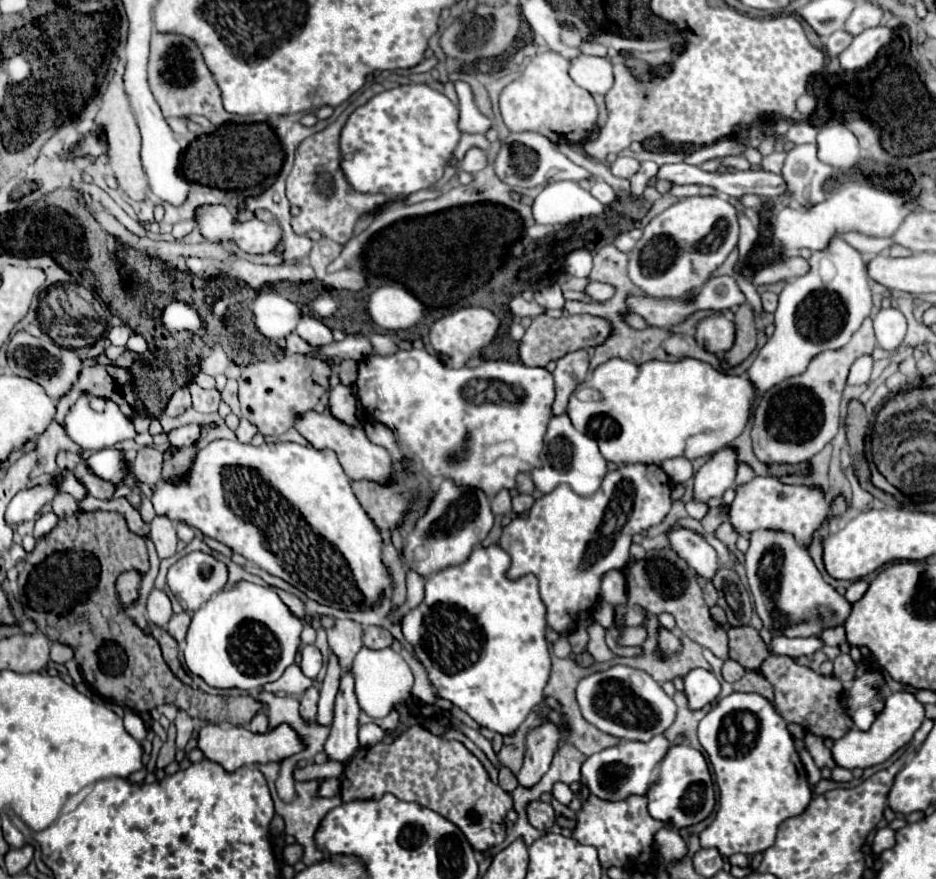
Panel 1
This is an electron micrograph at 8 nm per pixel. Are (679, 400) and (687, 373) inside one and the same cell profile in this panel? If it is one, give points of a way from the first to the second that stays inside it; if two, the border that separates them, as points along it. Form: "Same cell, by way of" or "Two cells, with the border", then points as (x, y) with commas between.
Same cell, by way of (692, 389)

